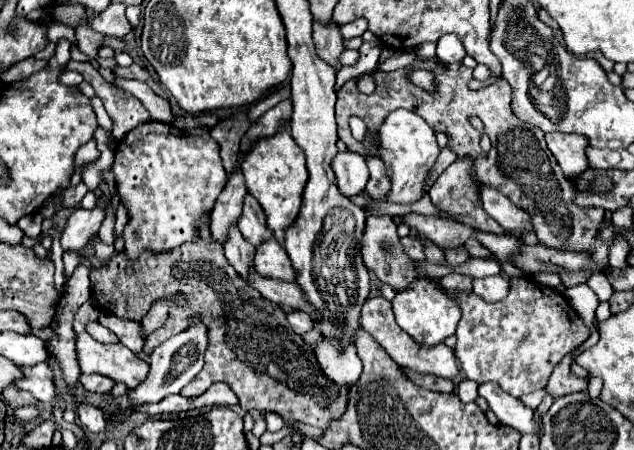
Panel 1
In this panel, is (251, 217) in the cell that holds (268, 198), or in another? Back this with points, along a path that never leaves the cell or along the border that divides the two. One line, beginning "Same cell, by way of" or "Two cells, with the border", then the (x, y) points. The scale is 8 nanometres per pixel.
Two cells, with the border (247, 193), (256, 198), (257, 202), (264, 209), (266, 224), (272, 231), (273, 237)

